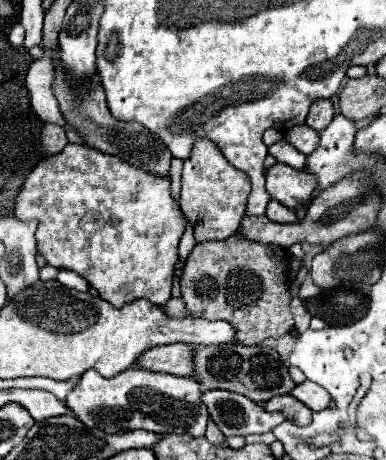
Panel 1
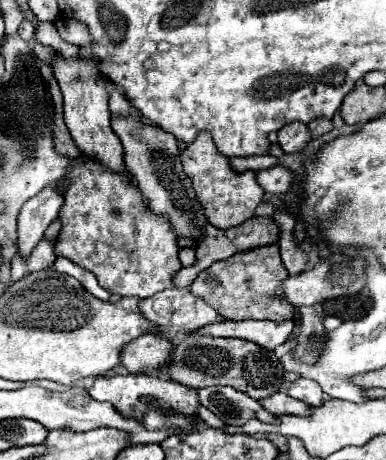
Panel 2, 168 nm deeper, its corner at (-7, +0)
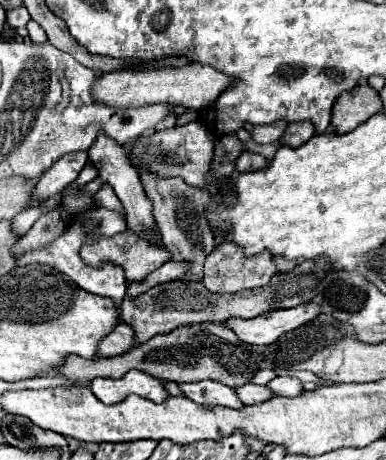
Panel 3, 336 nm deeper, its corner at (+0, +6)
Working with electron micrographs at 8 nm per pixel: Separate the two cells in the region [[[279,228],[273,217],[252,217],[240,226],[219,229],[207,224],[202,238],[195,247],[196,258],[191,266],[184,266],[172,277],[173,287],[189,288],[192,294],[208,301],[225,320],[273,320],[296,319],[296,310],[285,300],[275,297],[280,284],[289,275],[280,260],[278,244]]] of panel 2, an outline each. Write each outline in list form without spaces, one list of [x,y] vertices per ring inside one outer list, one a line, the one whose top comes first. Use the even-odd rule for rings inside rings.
[[[252,217],[243,222],[243,224],[240,224],[240,226],[233,226],[227,229],[215,228],[215,226],[209,223],[207,227],[203,228],[202,238],[199,239],[199,243],[195,247],[196,258],[194,264],[184,266],[174,274],[174,277],[172,277],[173,287],[179,289],[189,288],[200,272],[210,268],[214,262],[226,260],[226,258],[238,252],[245,252],[249,249],[270,245],[277,242],[278,239],[279,228],[273,217]]]
[[[270,244],[259,248],[238,252],[233,256],[214,262],[189,287],[192,294],[208,301],[208,304],[223,315],[225,320],[273,320],[281,321],[296,319],[296,310],[289,307],[285,300],[275,297],[280,284],[289,275],[288,270],[280,260],[278,244]]]

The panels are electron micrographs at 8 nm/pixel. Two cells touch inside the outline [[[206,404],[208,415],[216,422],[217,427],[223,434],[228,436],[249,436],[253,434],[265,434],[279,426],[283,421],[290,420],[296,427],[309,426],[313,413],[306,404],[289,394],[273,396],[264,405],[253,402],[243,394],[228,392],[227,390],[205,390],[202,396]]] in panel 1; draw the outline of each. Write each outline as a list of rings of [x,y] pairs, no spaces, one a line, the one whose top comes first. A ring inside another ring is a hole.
[[[205,390],[202,400],[208,415],[226,437],[265,434],[286,419],[281,412],[267,411],[264,405],[236,392]]]
[[[289,394],[273,396],[265,402],[264,408],[267,411],[279,411],[285,415],[286,420],[290,420],[296,427],[309,426],[312,421],[313,413],[306,404],[297,400]]]

